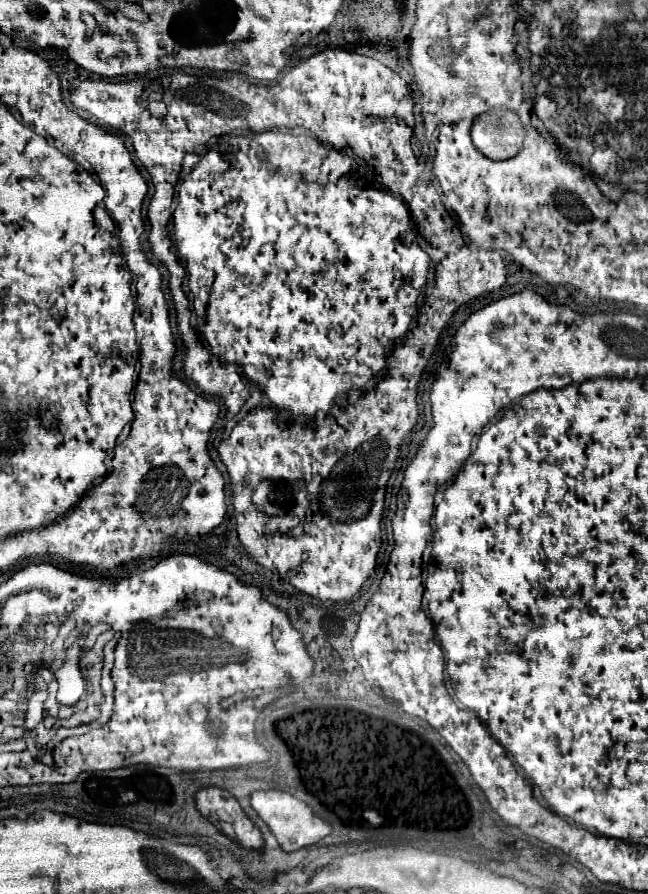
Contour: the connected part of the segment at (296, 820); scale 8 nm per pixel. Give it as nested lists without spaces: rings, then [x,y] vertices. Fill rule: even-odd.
[[[258,790],[258,792],[252,792],[250,804],[256,810],[256,814],[268,824],[268,828],[276,836],[280,848],[286,850],[286,852],[294,852],[294,850],[306,848],[310,844],[316,844],[318,840],[322,840],[324,836],[328,836],[332,832],[332,826],[326,820],[318,818],[308,804],[300,802],[298,798],[290,796],[288,792],[282,792],[282,790]]]

